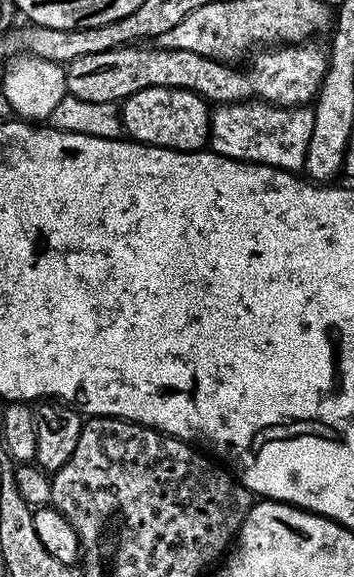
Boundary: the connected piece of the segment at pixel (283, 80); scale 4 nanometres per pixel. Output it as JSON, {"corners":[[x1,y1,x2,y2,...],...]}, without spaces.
{"corners":[[307,41,259,50,253,56,254,64,243,71,238,65,218,63,196,53,165,51,157,45,117,47,104,53,88,53,88,57,76,57,76,61,65,64,66,89,69,94,80,97,80,101,101,103,118,103,132,93,149,87,179,87,196,92,201,99,214,105,261,99,278,107,300,107,309,104,318,94,318,87,326,75,328,55,316,44]]}

